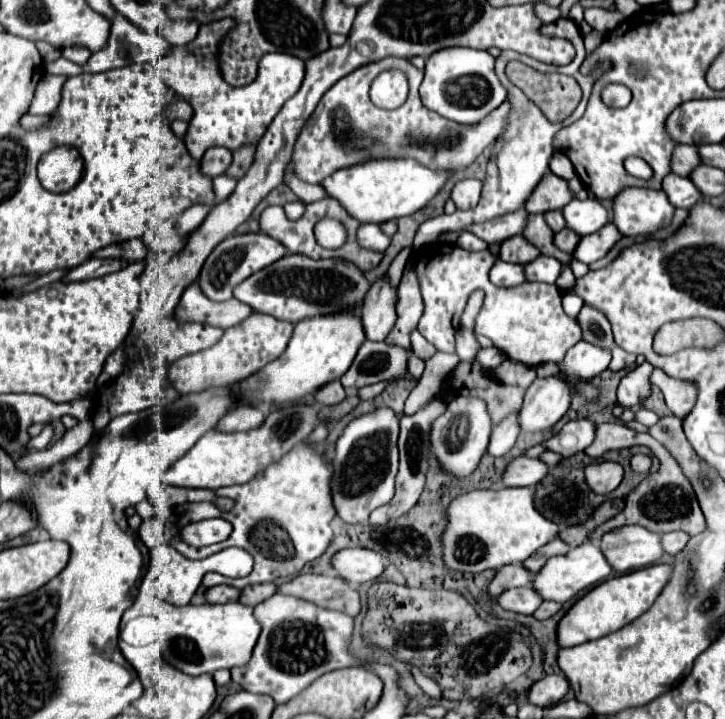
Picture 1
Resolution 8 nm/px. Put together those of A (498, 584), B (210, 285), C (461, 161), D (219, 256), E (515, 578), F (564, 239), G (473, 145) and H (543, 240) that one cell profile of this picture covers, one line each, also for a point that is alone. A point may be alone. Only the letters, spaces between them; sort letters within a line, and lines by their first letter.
A E
B D
C G
F
H

